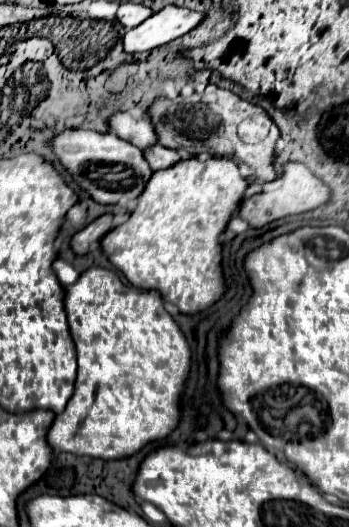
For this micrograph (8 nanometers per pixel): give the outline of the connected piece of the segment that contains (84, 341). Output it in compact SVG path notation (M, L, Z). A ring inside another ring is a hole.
M92 267L86 273L80 275L80 279L66 287L66 315L68 315L68 325L70 325L70 333L72 339L76 343L76 351L78 351L78 379L76 379L76 391L72 395L72 399L68 401L64 413L56 415L50 433L48 433L48 443L54 447L54 451L68 451L74 455L88 455L88 457L98 457L98 459L124 459L124 457L132 457L136 455L142 447L146 447L152 441L158 439L166 439L180 423L182 411L180 411L180 401L186 389L186 381L190 375L190 345L184 337L184 333L180 331L178 323L170 317L170 313L164 309L164 303L160 299L160 295L156 295L154 291L144 291L144 289L136 289L126 285L118 273L110 271L110 269L102 269L102 267Z

